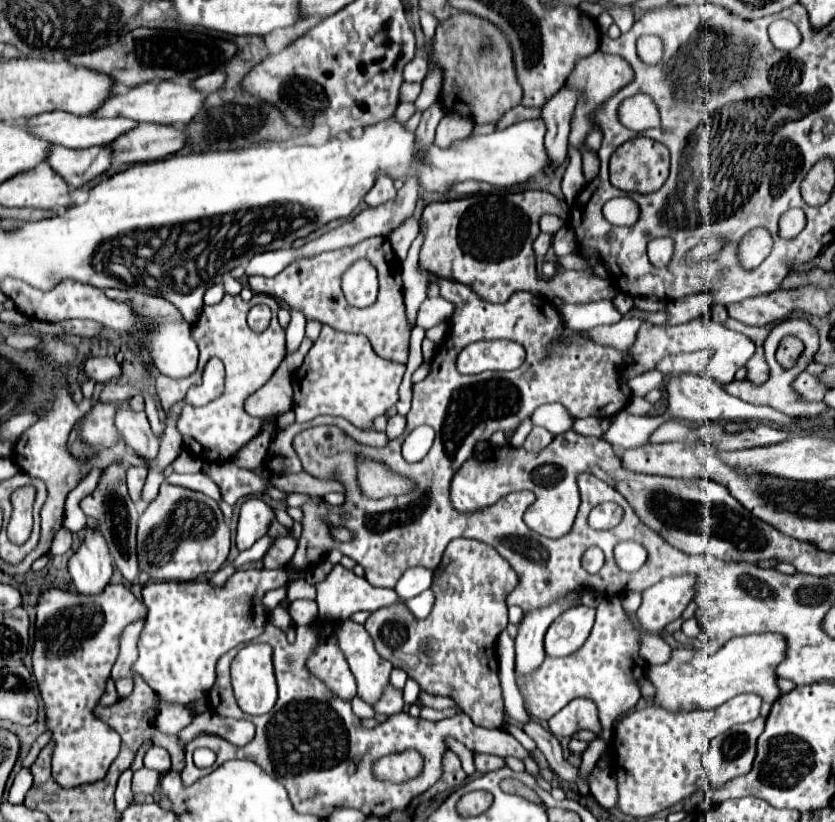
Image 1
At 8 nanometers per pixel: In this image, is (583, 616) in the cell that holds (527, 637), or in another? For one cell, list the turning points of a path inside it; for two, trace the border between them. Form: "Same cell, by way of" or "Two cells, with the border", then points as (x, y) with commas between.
Two cells, with the border (546, 656), (544, 638), (547, 629), (549, 629), (551, 623), (557, 617), (560, 617), (571, 607), (579, 605), (596, 608)

